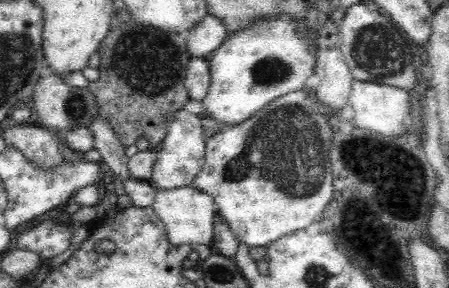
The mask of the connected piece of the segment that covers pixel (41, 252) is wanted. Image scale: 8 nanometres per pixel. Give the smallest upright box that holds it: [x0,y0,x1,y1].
[16,218,72,262]

